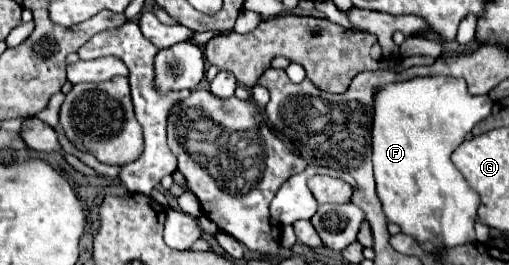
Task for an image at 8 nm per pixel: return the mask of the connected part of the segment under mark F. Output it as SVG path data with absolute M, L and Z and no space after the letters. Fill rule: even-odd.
M425 76L385 84L385 88L377 88L373 98L373 168L377 196L387 220L399 224L401 230L413 236L419 244L433 242L437 248L453 248L475 242L473 226L479 196L451 162L451 152L467 138L477 122L489 116L493 100L489 96L471 96L465 80L453 76Z

